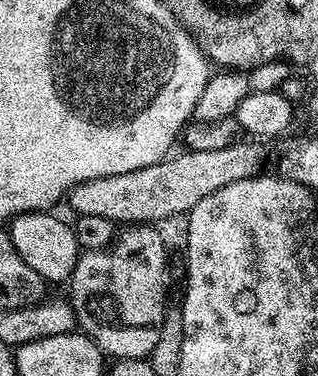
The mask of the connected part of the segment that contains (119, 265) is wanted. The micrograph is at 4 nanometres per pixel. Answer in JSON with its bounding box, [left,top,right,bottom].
[69,225,167,360]

